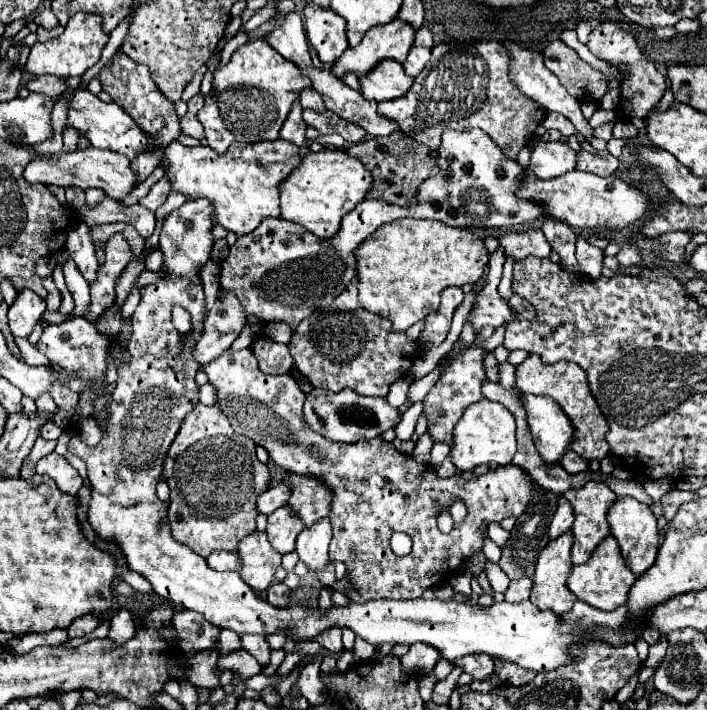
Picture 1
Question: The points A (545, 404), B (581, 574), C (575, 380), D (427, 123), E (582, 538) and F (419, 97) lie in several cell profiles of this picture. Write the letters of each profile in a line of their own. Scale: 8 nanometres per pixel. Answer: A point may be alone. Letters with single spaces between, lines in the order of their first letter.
A
B
C
D F
E

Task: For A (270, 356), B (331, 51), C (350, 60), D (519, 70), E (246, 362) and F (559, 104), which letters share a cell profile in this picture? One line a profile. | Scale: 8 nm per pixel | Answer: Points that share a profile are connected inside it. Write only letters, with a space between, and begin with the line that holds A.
A
B
C
D F
E

